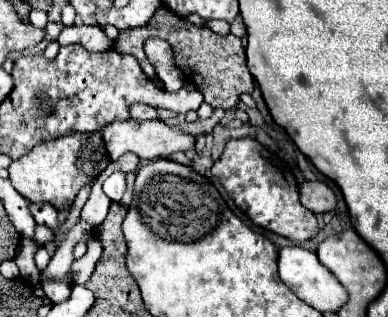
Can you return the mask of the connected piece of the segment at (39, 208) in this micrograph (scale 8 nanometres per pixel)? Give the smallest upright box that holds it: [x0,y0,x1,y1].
[29,203,58,230]

